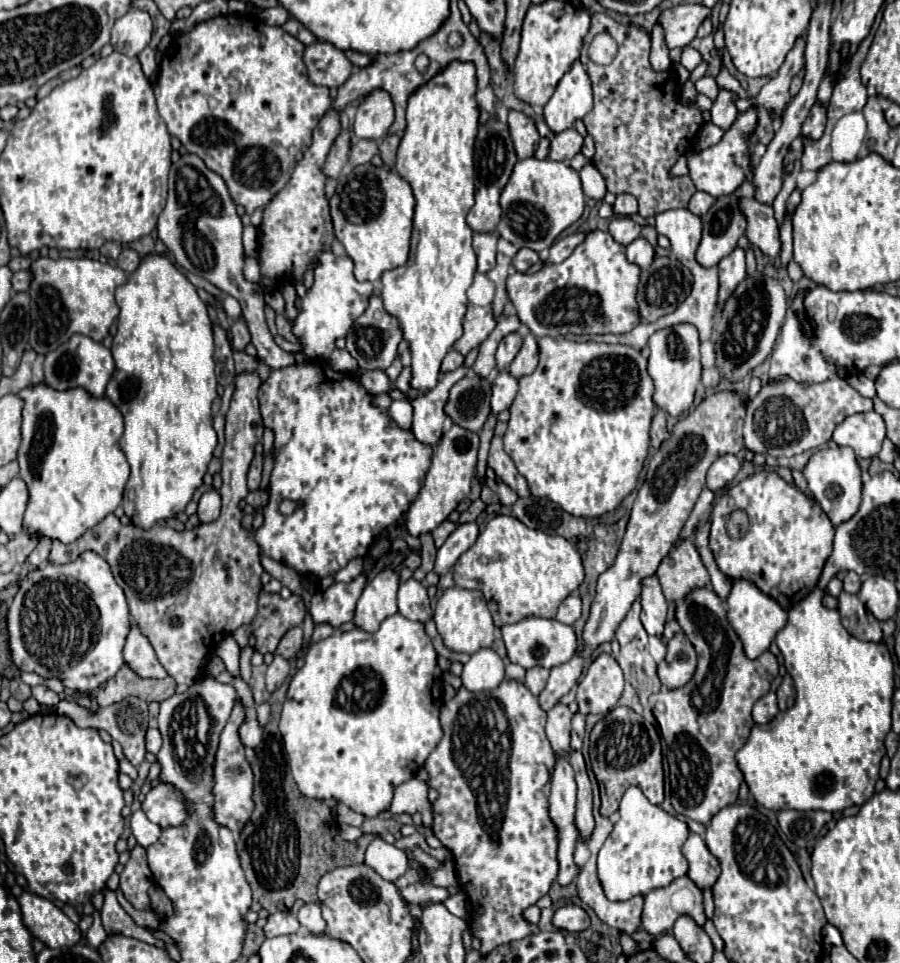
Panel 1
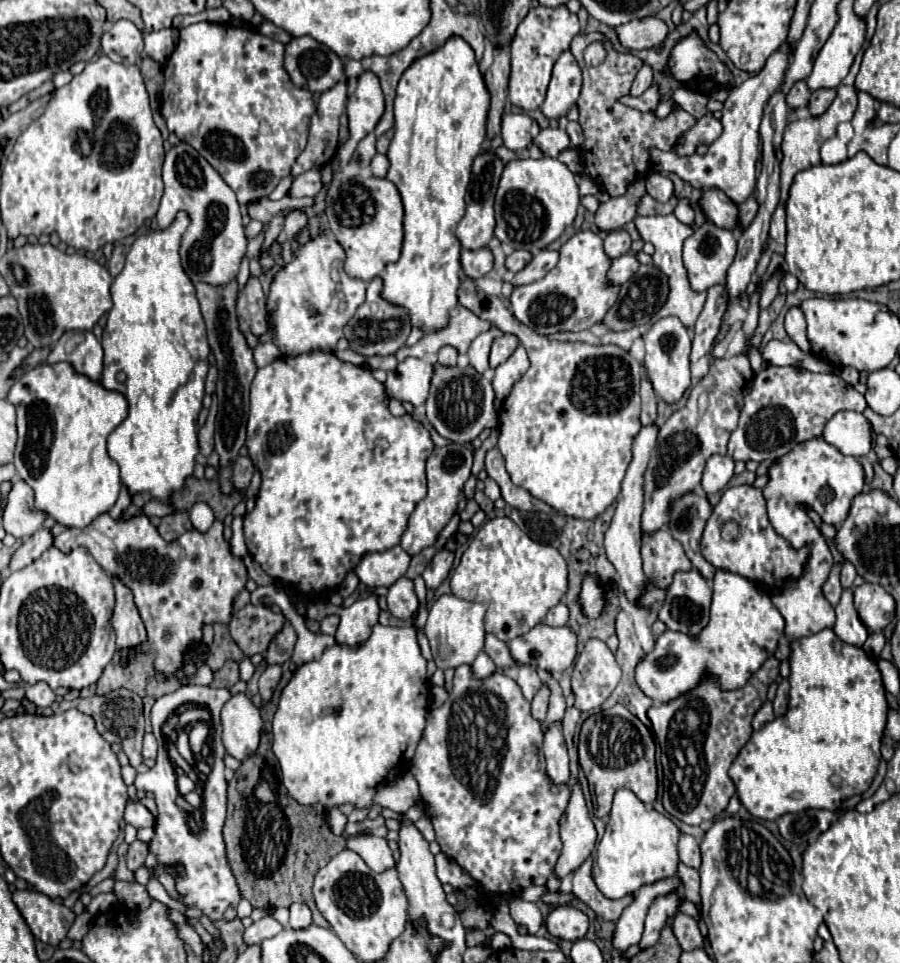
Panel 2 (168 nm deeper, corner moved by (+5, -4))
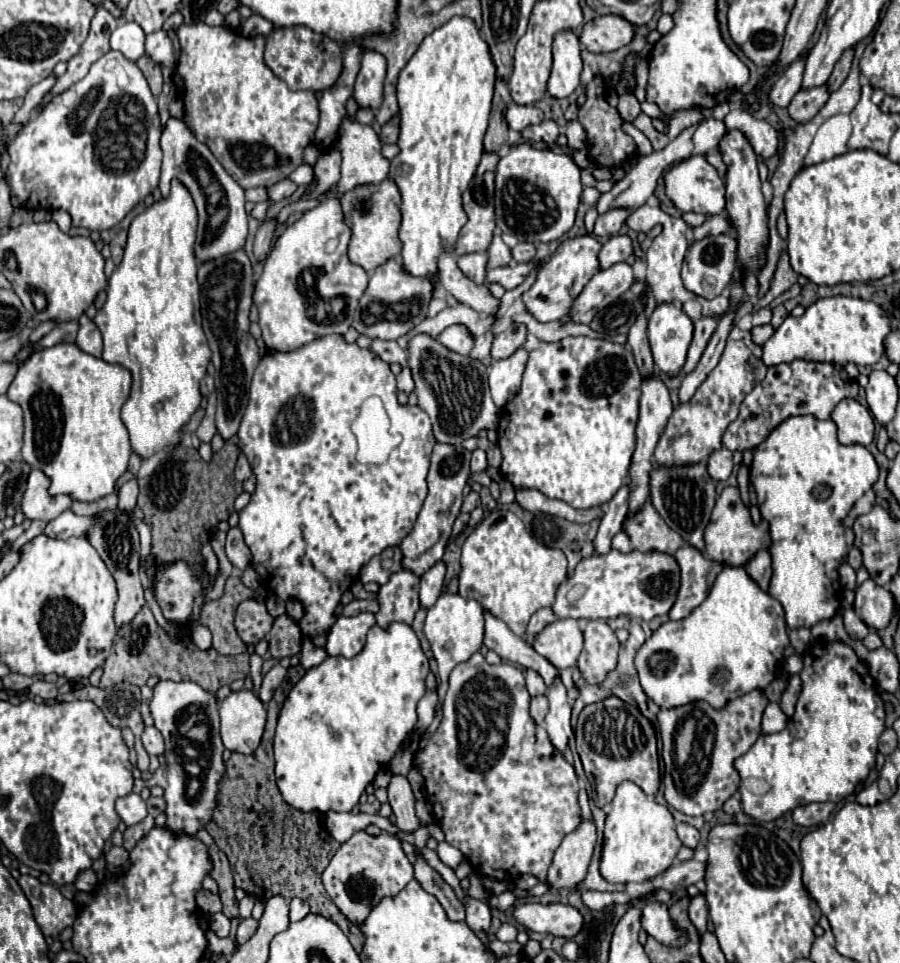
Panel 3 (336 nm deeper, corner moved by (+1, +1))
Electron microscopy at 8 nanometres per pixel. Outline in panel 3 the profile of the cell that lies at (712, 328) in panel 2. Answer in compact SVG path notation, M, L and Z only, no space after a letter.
M703 317L699 321L695 321L695 333L693 333L693 341L687 353L687 361L683 365L685 373L691 373L695 369L695 365L699 363L699 357L703 353L703 349L707 347L707 341L711 339L713 331L717 327L717 321L713 317Z

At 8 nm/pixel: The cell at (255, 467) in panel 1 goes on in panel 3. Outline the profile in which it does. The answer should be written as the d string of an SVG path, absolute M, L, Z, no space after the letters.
M241 453L239 459L237 459L237 467L235 467L235 479L237 479L237 481L245 481L245 479L249 479L251 475L253 475L253 471L251 471L251 467L249 467L249 463L247 463L247 457Z

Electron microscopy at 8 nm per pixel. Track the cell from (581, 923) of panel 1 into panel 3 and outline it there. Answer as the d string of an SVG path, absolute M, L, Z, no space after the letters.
M523 903L513 909L513 917L525 929L535 933L551 933L557 937L575 937L583 927L583 917L577 909L569 905L541 905L541 903Z

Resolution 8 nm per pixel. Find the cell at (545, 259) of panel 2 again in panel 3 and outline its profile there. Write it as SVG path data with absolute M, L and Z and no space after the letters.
M517 263L517 265L505 265L505 267L487 269L487 283L499 283L505 289L513 289L527 277L527 273L535 265L537 263Z

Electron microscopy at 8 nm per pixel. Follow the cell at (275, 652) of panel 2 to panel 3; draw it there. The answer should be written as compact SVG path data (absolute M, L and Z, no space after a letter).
M279 615L271 631L267 633L267 641L269 641L269 653L275 659L283 659L283 657L297 655L301 651L303 633L289 615Z

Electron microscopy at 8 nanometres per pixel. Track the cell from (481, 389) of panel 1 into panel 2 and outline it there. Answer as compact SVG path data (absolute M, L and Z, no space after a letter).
M435 364L435 374L431 380L431 392L425 402L427 420L433 424L433 428L451 442L471 442L475 440L483 428L495 428L497 426L497 412L493 408L493 386L489 380L485 380L475 368L467 366L465 370L451 366L439 366Z

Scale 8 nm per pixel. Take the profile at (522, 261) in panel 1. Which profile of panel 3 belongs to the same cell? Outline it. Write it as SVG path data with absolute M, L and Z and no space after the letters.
M519 243L511 251L513 251L513 259L517 263L529 263L535 257L535 245L533 243Z

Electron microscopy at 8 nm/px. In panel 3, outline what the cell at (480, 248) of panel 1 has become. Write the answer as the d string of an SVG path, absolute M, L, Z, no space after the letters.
M471 253L457 259L459 269L467 279L471 279L477 285L485 283L485 269L487 269L487 255L485 253Z

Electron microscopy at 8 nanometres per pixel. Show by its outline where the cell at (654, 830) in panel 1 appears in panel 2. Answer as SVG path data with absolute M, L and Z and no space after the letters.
M631 790L615 792L609 816L611 820L593 860L593 880L605 898L617 900L627 894L635 894L645 884L673 878L677 874L677 840L681 832L667 816L645 806Z

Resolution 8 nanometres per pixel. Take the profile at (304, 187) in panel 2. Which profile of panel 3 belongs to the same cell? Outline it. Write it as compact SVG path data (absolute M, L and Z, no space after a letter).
M283 179L283 181L267 187L267 195L269 195L269 201L271 203L277 203L277 201L287 199L289 195L293 195L295 189L297 189L297 185L291 179Z

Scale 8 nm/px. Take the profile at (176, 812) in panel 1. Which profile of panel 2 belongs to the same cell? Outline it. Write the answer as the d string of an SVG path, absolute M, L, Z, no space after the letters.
M129 802L125 808L125 822L133 824L135 828L141 826L153 826L155 824L155 816L139 802Z

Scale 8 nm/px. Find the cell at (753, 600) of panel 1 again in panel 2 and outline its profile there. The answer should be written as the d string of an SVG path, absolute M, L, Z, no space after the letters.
M717 570L713 578L713 604L711 604L711 622L699 638L665 630L657 642L655 650L649 652L635 670L639 688L657 702L669 702L679 694L685 694L703 678L705 670L719 674L723 688L733 690L741 688L755 670L773 656L779 638L783 636L785 620L775 608L771 598L757 590L753 582L739 574Z

